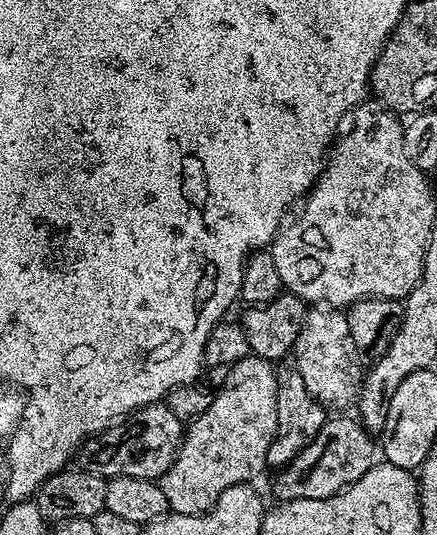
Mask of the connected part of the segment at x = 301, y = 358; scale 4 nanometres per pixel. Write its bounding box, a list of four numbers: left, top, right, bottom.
[293,306,364,410]

